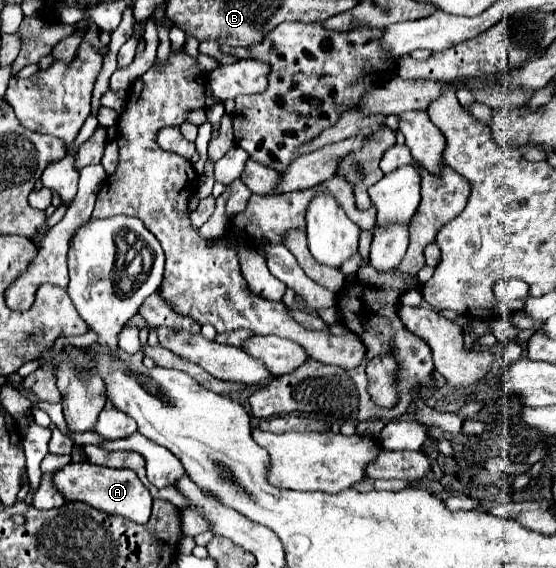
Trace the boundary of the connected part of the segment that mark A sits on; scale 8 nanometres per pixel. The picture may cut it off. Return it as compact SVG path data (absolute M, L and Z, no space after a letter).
M89 461L85 463L69 463L61 469L57 469L51 475L51 481L55 483L55 489L65 497L65 501L81 501L95 509L101 509L111 515L123 515L125 519L131 519L133 523L147 523L151 515L151 503L153 497L149 489L139 481L135 471L131 469L109 469L99 467Z

